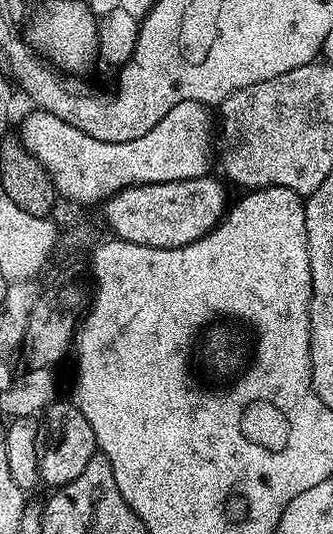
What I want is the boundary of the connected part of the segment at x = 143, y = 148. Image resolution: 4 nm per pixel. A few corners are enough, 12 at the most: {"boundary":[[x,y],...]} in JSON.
{"boundary":[[180,102],[104,142],[35,107],[16,128],[55,193],[99,205],[211,171],[216,120]]}

